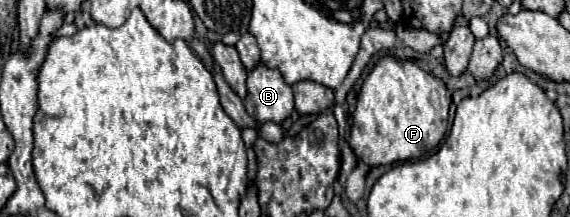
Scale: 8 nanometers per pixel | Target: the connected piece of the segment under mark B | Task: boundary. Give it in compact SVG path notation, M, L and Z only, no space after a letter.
M258 64L248 72L248 96L244 106L256 122L276 122L280 124L294 110L292 88L284 82L280 70Z

